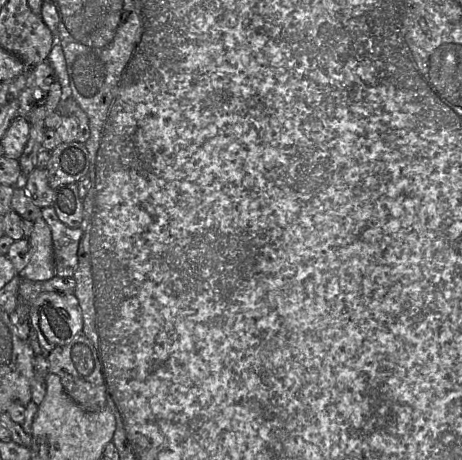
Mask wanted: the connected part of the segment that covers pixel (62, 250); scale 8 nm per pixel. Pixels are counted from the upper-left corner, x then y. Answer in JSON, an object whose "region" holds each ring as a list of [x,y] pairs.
{"region":[[[52,206],[41,208],[41,215],[51,230],[56,276],[73,277],[83,230],[71,229],[62,223]]]}

